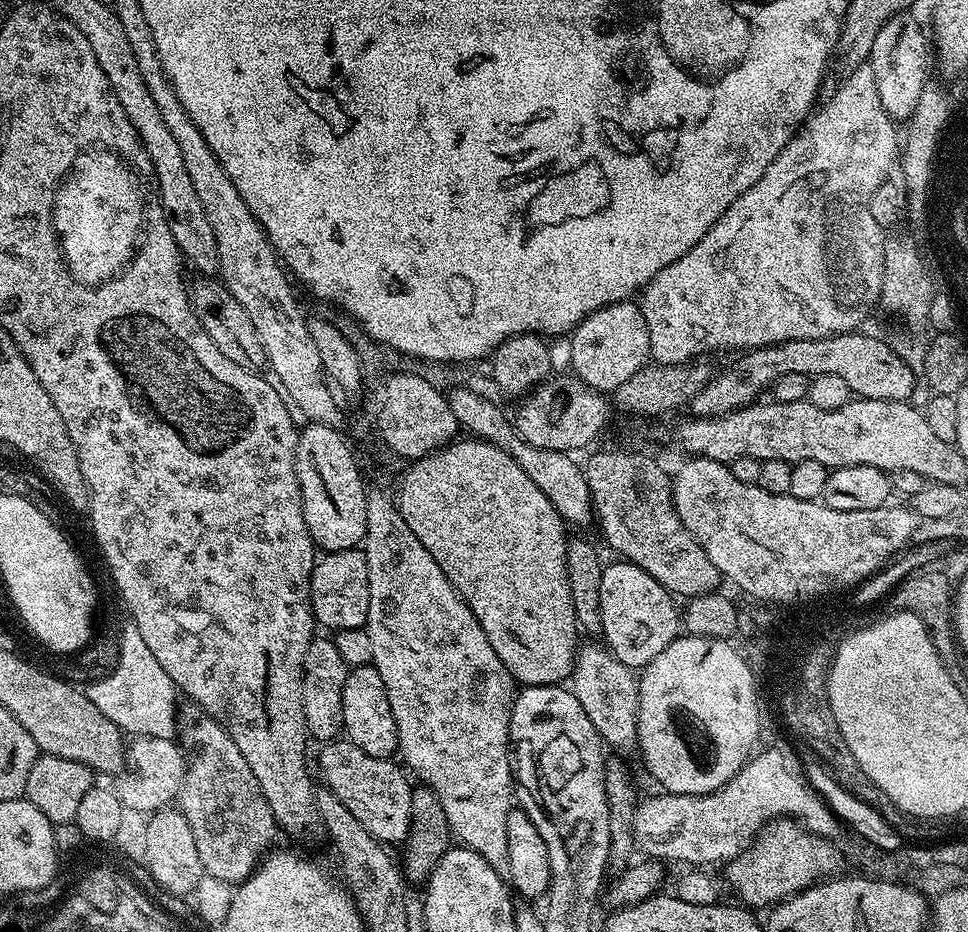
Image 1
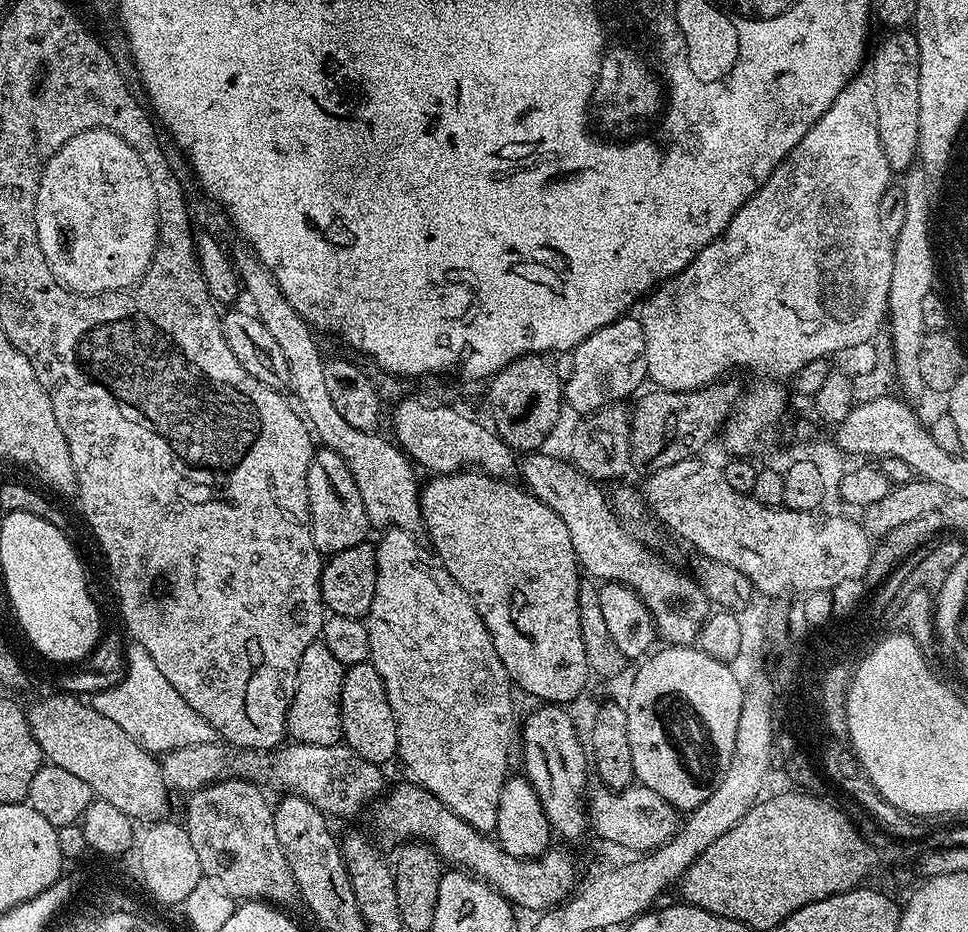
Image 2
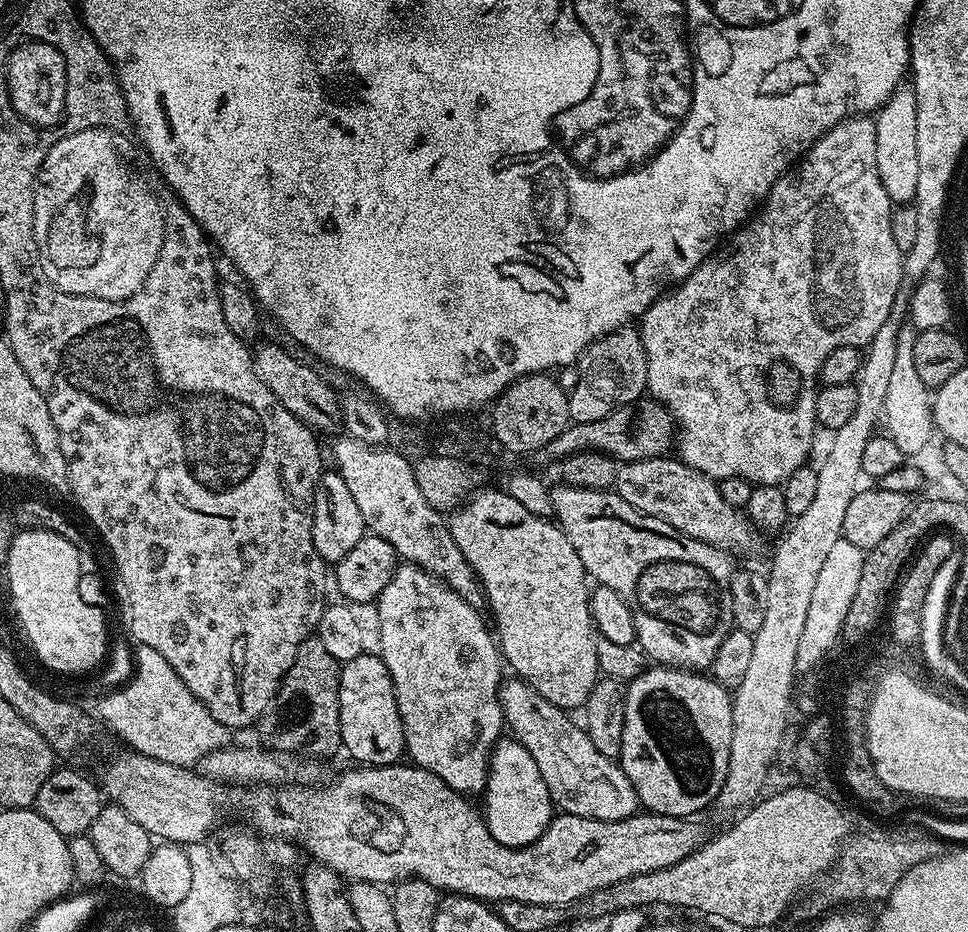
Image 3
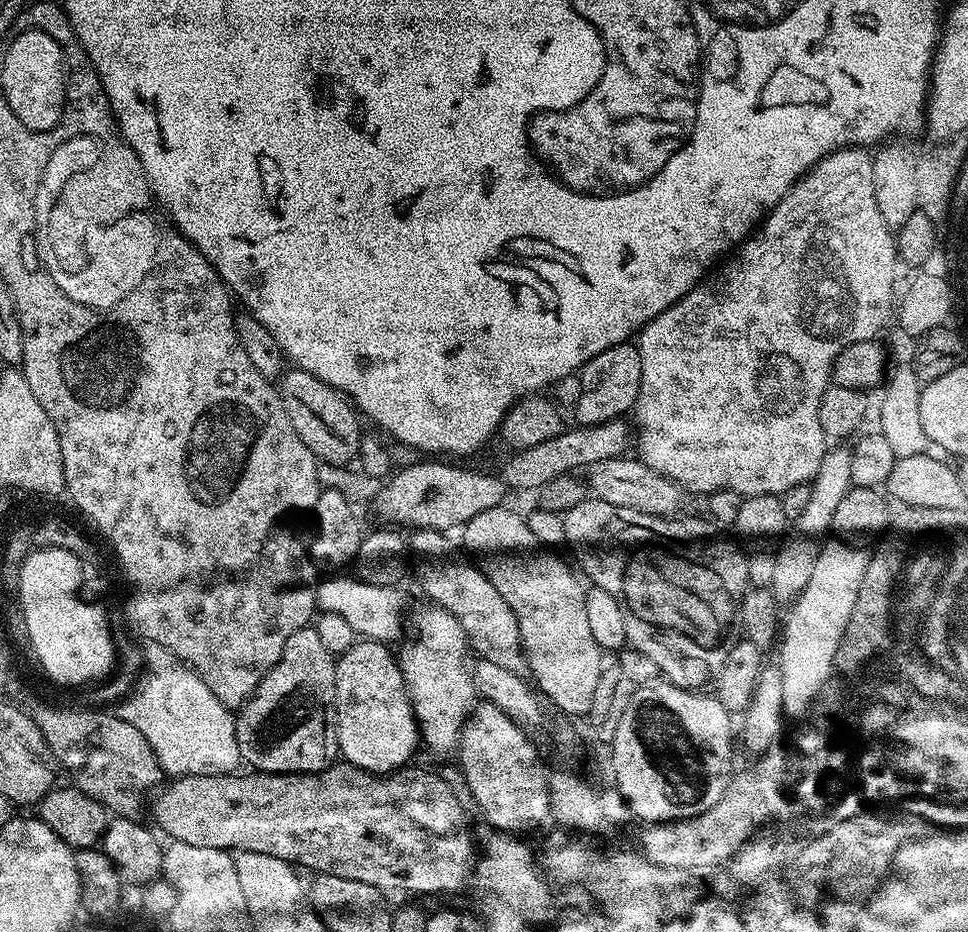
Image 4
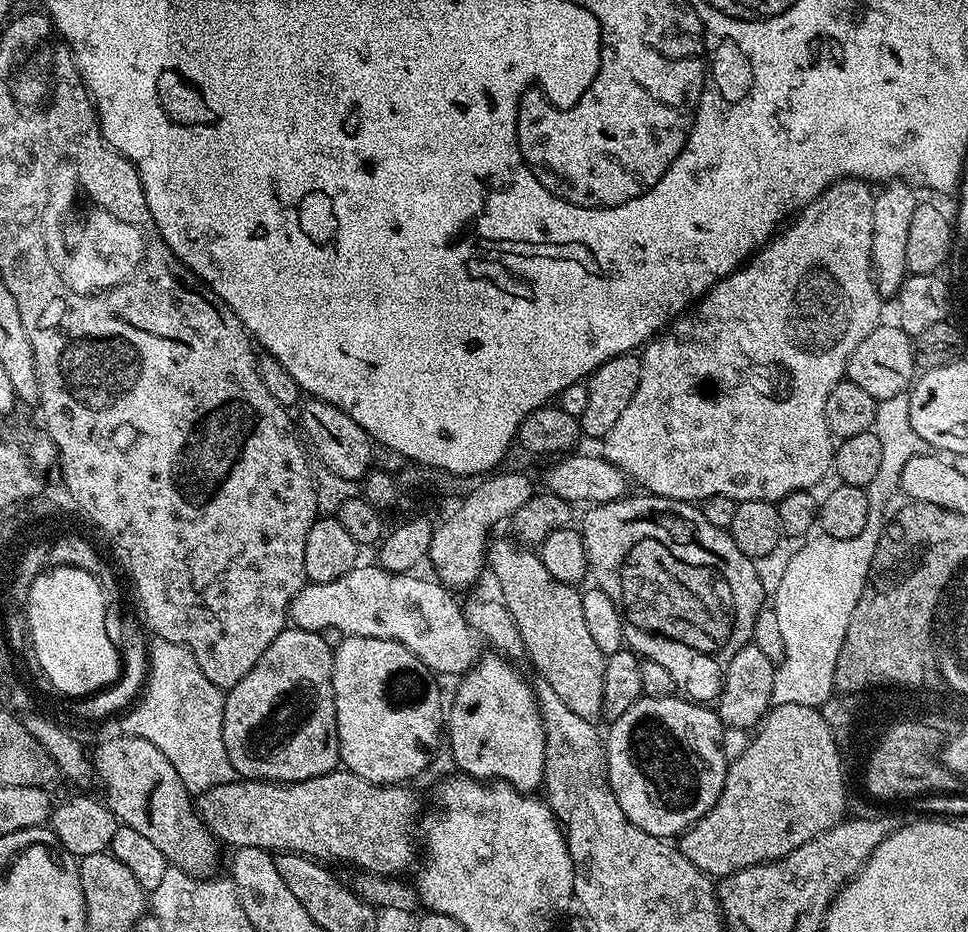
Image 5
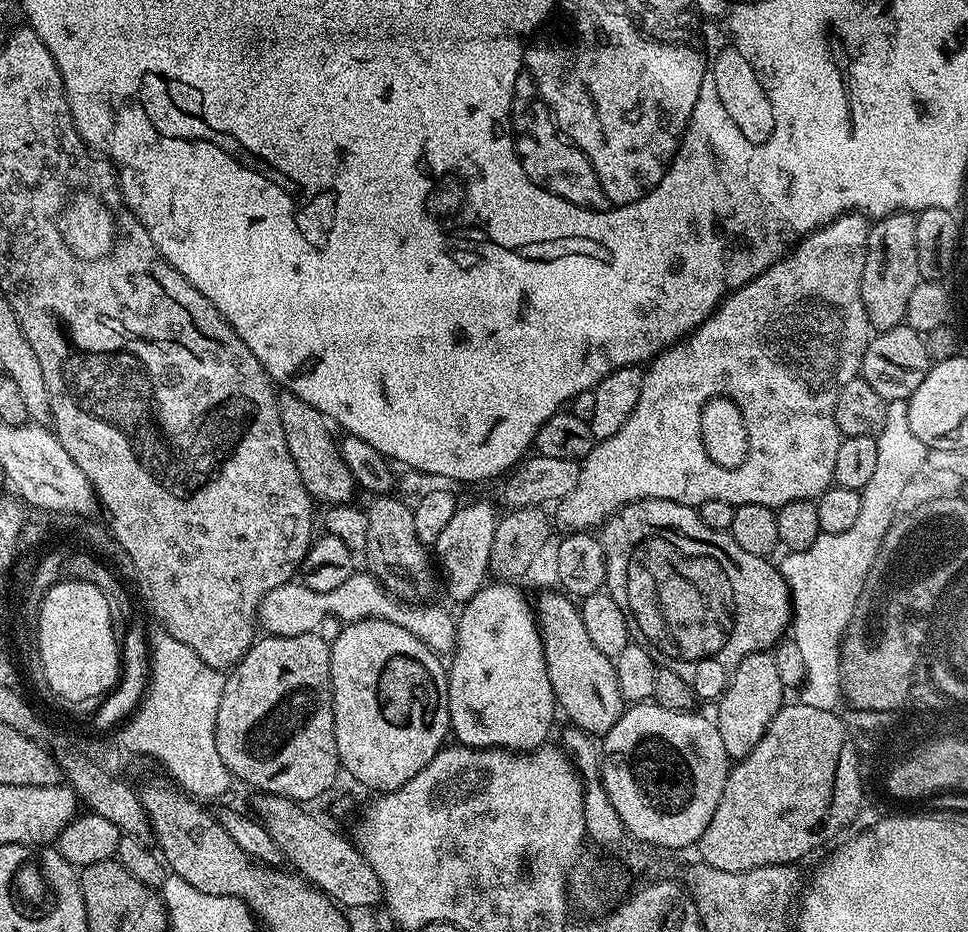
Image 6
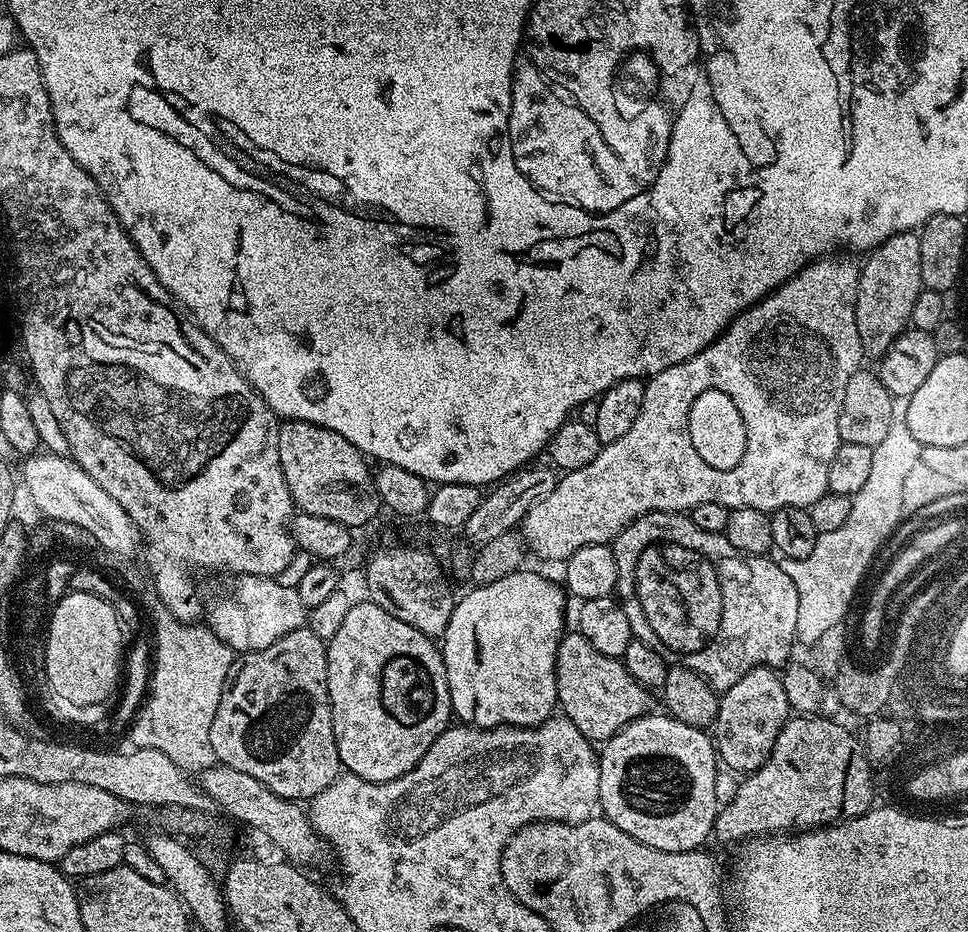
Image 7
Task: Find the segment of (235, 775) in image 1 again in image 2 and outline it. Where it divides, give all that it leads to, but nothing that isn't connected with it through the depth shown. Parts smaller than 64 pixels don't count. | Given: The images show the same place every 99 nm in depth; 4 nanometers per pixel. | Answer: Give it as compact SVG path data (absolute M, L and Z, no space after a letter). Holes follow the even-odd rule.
M216 780L187 797L188 809L184 812L182 824L187 828L191 845L198 854L203 879L217 884L237 902L259 900L288 910L291 909L292 903L297 903L300 891L294 882L294 874L290 874L286 854L282 854L282 846L278 846L278 833L274 830L274 814L270 800L268 804L263 794L265 795L261 785L253 784L250 780Z

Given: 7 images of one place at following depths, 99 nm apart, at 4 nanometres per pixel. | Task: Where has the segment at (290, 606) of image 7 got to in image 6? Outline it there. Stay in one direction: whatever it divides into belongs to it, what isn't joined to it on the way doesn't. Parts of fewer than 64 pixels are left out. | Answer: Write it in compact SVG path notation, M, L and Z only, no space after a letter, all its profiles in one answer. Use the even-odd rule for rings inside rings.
M364 570L353 572L350 578L346 578L346 582L342 582L342 586L338 586L338 590L319 592L318 590L310 590L305 584L299 582L289 582L270 590L270 594L266 594L266 598L262 598L260 603L258 624L270 636L297 636L316 631L322 618L327 616L337 616L342 622L354 620L394 622L398 626L402 626L402 630L410 630L410 634L414 634L414 638L418 638L426 646L430 646L430 650L437 654L451 653L456 647L457 617L455 615L451 616L446 609L439 608L436 602L409 602L400 599L399 596L393 596L391 592L386 591L380 585L380 581L375 576Z

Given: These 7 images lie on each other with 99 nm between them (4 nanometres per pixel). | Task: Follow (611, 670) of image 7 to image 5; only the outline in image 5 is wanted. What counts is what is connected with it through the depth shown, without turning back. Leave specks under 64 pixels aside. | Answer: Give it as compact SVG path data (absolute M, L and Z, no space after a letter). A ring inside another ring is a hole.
M493 539L487 549L486 564L496 575L499 595L518 626L527 659L532 659L538 675L554 686L558 698L562 698L578 718L595 721L602 710L602 674L606 657L586 631L582 595L573 585L558 582L531 547L512 540Z

